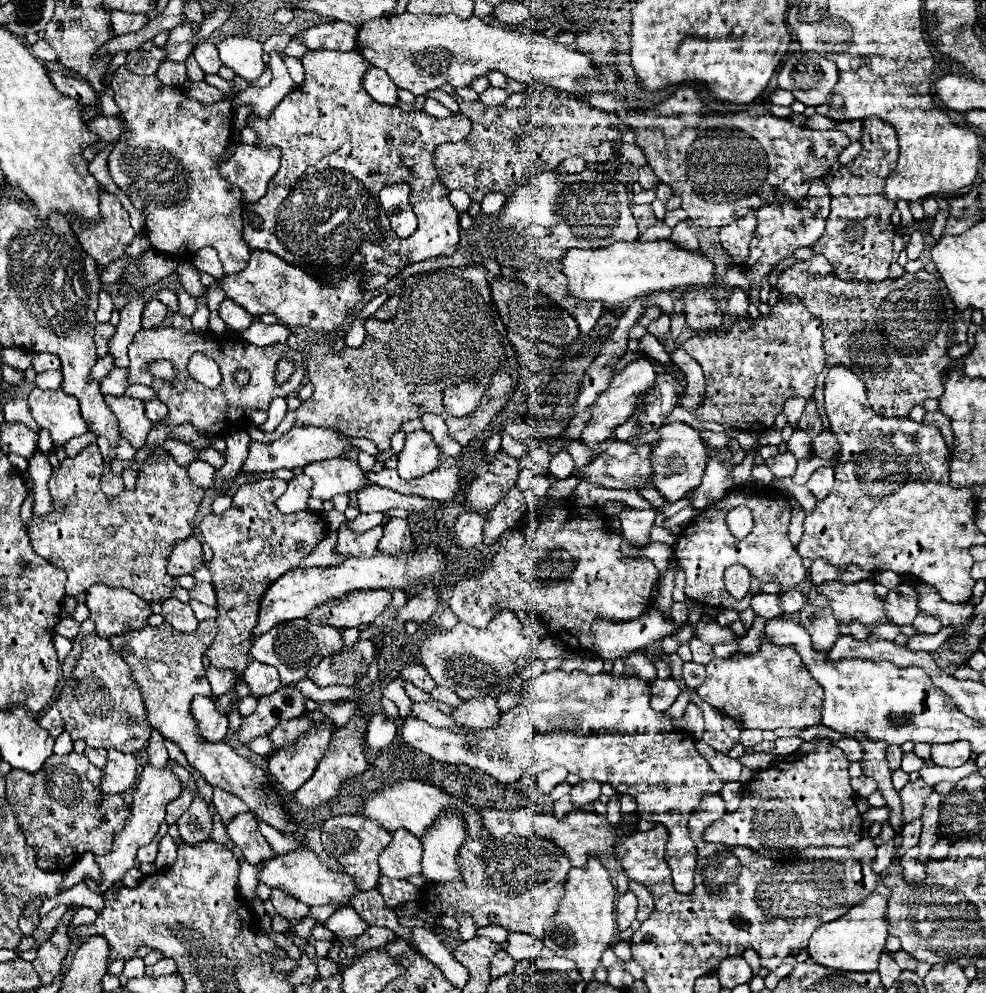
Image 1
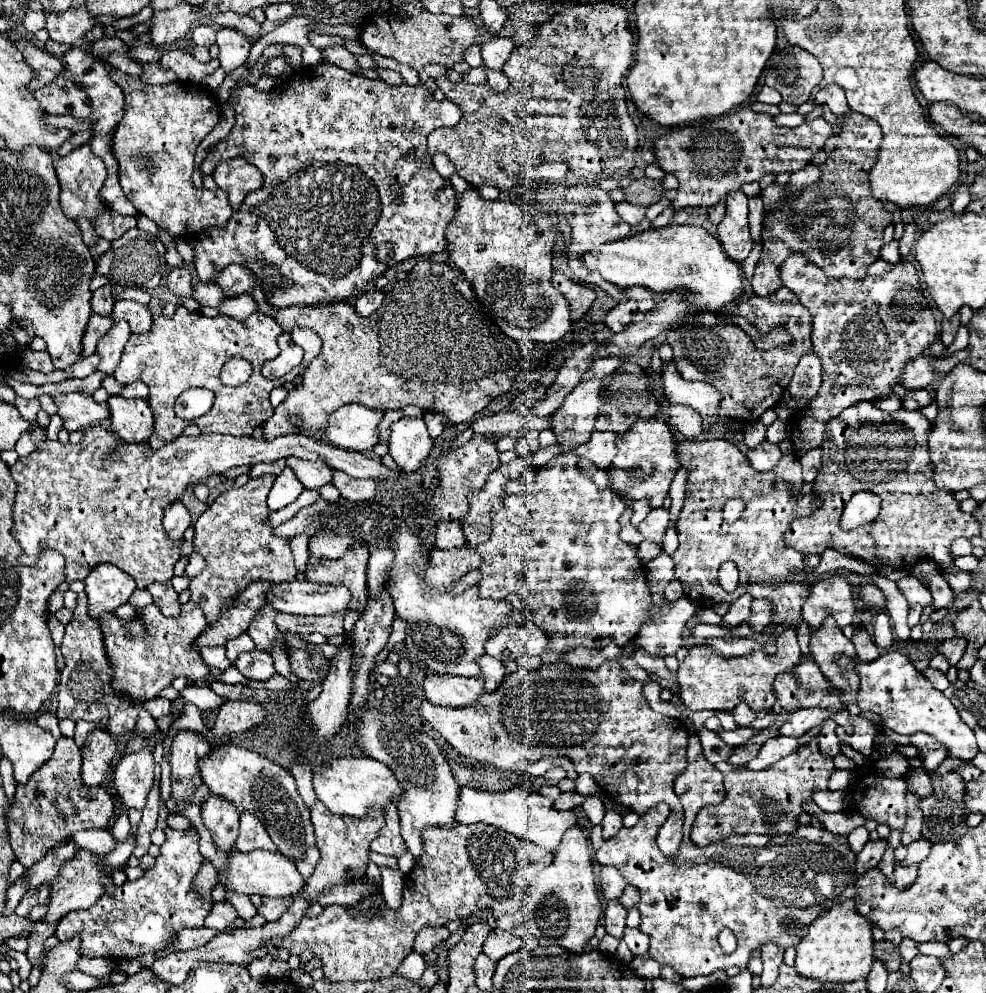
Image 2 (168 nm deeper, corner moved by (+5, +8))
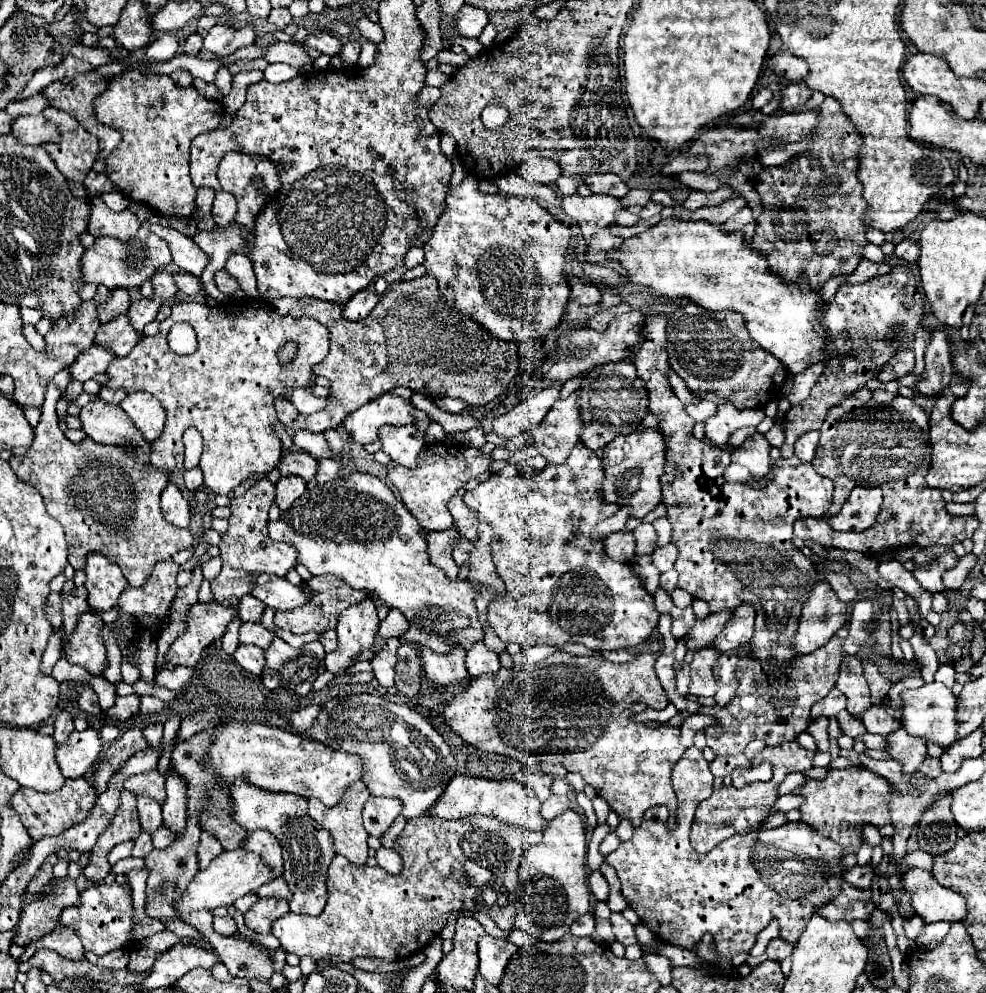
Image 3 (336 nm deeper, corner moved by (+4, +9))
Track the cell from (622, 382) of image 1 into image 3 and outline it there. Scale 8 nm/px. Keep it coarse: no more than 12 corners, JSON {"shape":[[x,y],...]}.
{"shape":[[581,391],[555,401],[529,443],[563,463],[581,441]]}

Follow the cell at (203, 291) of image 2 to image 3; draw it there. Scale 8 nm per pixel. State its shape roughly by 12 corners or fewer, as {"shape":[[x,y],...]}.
{"shape":[[175,273],[185,295],[205,295],[199,277]]}

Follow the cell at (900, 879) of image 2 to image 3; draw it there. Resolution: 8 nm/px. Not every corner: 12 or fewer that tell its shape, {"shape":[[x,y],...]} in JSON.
{"shape":[[907,869],[903,891],[927,923],[961,921],[965,899],[933,873]]}

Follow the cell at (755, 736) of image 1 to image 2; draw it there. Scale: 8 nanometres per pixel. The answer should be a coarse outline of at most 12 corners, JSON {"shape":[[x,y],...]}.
{"shape":[[748,704],[734,708],[736,724],[746,726],[756,718]]}

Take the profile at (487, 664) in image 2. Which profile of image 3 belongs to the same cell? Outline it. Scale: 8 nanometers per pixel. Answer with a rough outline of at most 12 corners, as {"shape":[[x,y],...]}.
{"shape":[[475,643],[465,657],[471,677],[501,669],[499,655]]}

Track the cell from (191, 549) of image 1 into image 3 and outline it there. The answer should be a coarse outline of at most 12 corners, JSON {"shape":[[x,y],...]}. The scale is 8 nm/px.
{"shape":[[173,483],[161,493],[167,523],[189,529],[189,503]]}

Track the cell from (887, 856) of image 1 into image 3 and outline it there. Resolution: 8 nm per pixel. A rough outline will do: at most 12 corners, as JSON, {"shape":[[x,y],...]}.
{"shape":[[871,863],[855,865],[845,881],[859,889],[869,888],[875,873]]}

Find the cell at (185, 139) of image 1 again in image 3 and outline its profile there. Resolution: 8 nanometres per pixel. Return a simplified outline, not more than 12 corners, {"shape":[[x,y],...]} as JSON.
{"shape":[[137,69],[93,105],[123,137],[107,177],[191,217],[189,147],[223,105]]}

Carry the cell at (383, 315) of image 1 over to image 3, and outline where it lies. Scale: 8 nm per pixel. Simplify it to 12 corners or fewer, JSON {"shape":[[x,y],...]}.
{"shape":[[369,289],[355,293],[343,307],[345,319],[361,321],[381,295]]}

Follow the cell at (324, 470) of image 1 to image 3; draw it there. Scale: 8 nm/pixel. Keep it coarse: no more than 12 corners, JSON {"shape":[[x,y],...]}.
{"shape":[[293,451],[279,465],[281,475],[315,479],[319,461]]}

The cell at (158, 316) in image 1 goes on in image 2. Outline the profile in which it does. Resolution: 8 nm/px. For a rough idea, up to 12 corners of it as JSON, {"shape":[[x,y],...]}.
{"shape":[[116,300],[114,320],[126,320],[132,334],[150,330],[152,314],[146,304]]}

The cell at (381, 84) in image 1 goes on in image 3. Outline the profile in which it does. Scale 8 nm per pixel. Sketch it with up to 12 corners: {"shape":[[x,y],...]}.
{"shape":[[327,31],[307,35],[303,45],[329,57],[343,49],[341,39]]}

